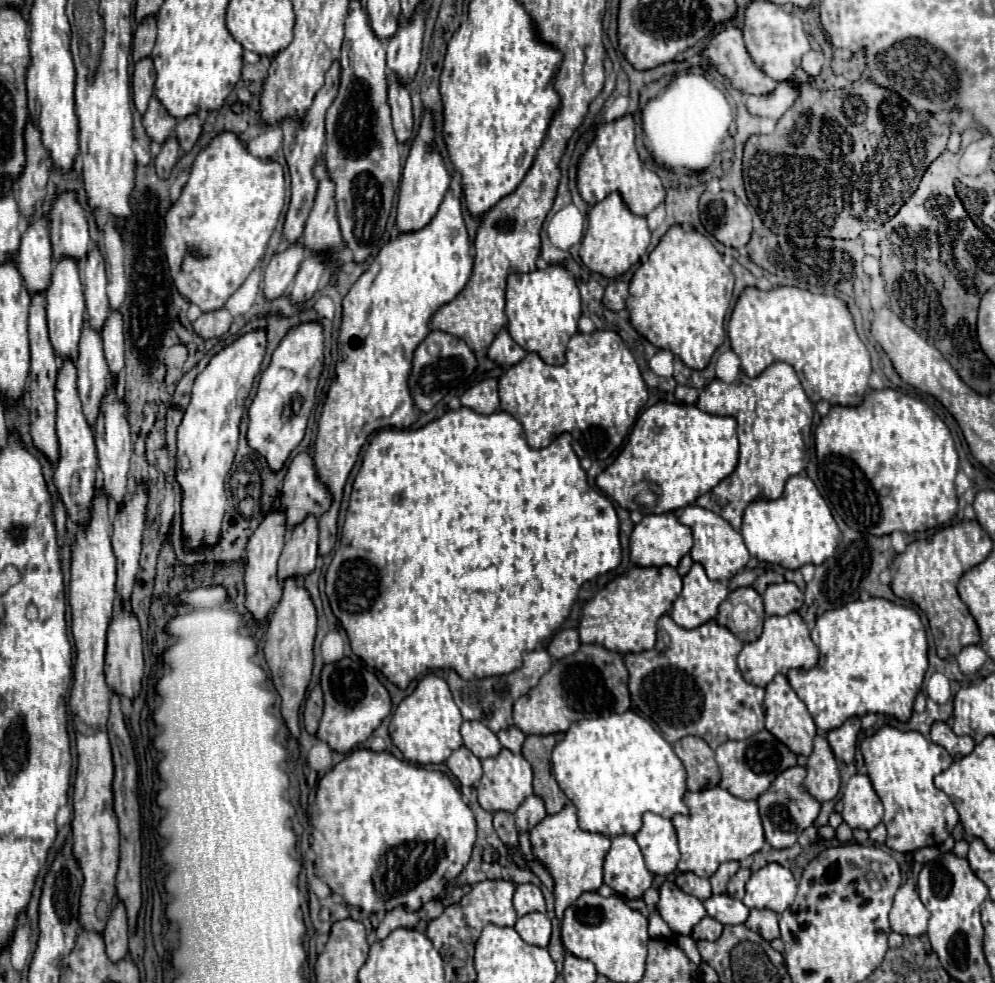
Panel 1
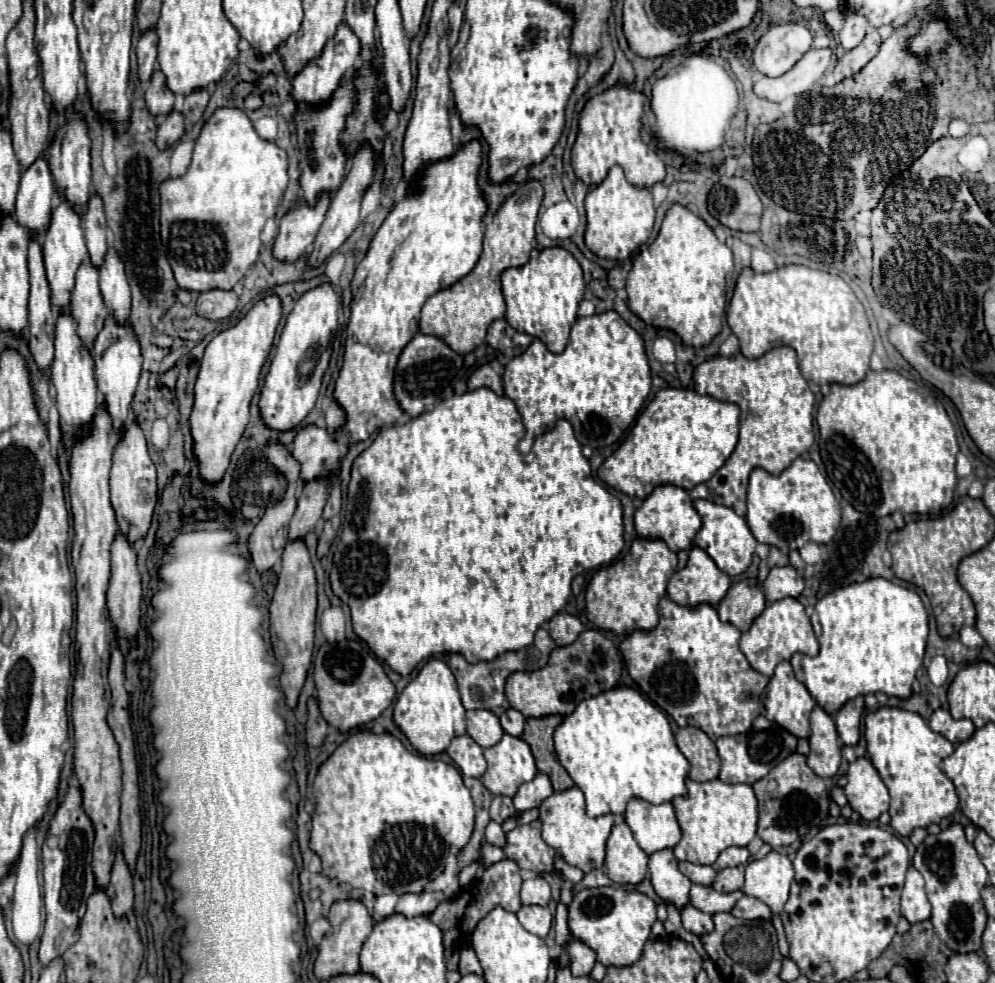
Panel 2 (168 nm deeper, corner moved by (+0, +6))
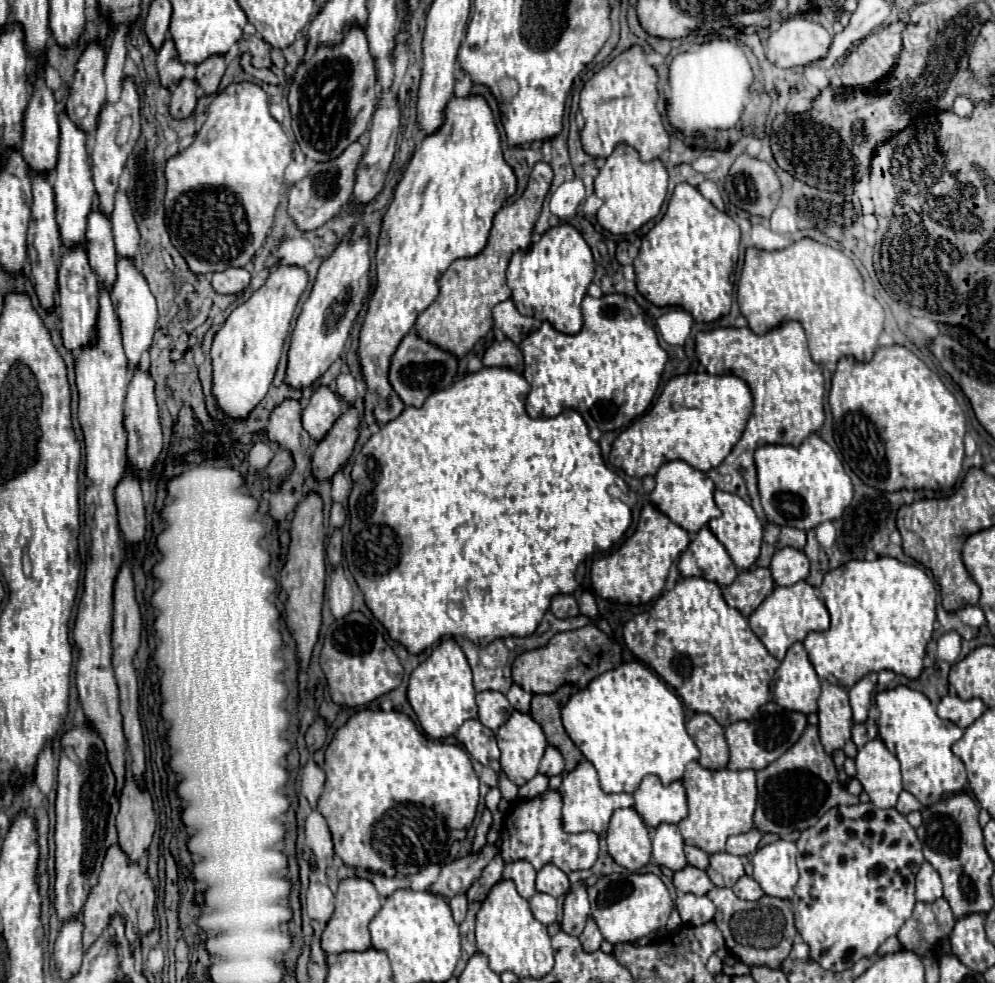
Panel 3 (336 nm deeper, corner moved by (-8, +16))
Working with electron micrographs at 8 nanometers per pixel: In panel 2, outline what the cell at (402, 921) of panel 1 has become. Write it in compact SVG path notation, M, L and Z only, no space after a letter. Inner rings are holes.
M422 890L420 894L404 894L396 904L396 912L408 918L422 916L434 912L436 906L442 904L444 900L446 900L444 892L434 892L434 890Z

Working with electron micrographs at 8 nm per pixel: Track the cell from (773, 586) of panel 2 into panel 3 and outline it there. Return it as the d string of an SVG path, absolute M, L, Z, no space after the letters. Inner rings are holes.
M782 548L774 554L770 572L778 586L792 586L792 584L808 578L810 562L802 550Z

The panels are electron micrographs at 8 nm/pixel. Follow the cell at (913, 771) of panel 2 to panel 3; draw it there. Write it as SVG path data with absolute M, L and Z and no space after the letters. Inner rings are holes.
M906 686L880 692L876 696L876 706L880 712L878 734L886 748L900 762L906 792L914 794L924 806L932 806L938 800L964 790L964 764L950 750L952 744L956 744L964 734L956 724L938 718L930 700L922 692L910 690Z

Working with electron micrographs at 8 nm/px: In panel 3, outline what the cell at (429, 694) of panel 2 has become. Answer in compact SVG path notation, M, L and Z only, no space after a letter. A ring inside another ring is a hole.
M442 640L426 662L422 662L408 680L408 702L412 710L418 716L418 722L422 730L430 738L448 738L456 734L456 730L462 726L462 722L476 718L478 708L474 702L474 686L472 686L472 672L466 662L466 656L462 648L452 640Z

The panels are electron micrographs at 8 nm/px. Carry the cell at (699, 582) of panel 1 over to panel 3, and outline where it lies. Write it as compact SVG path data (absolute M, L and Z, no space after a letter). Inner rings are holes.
M708 526L696 534L696 540L692 540L688 550L680 556L678 572L682 578L700 576L704 580L716 582L718 586L728 586L738 576L738 570L726 548L722 548Z

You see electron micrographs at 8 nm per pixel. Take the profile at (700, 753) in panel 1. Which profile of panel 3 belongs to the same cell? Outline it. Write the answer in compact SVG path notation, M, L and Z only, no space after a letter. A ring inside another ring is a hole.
M694 714L686 722L686 730L700 750L700 766L722 770L728 764L728 744L724 728L710 714Z

